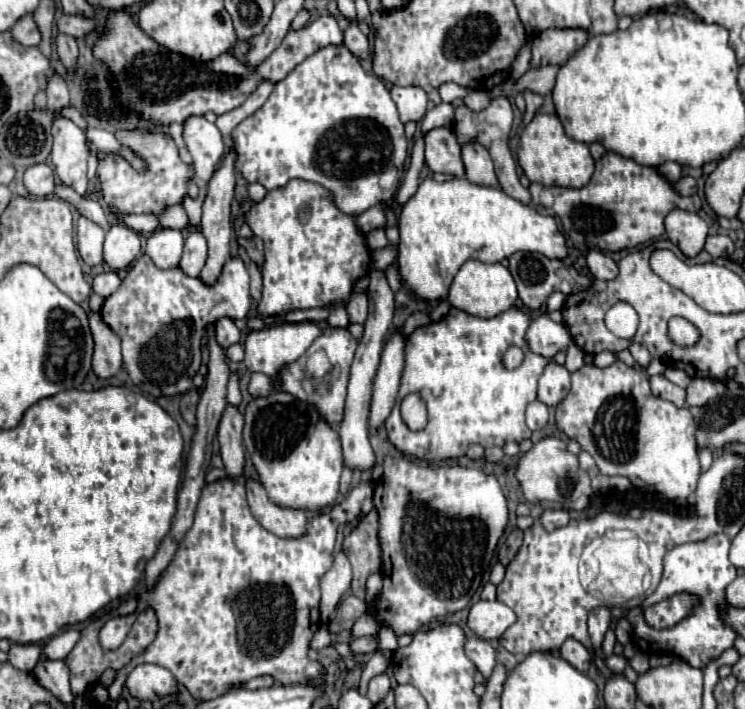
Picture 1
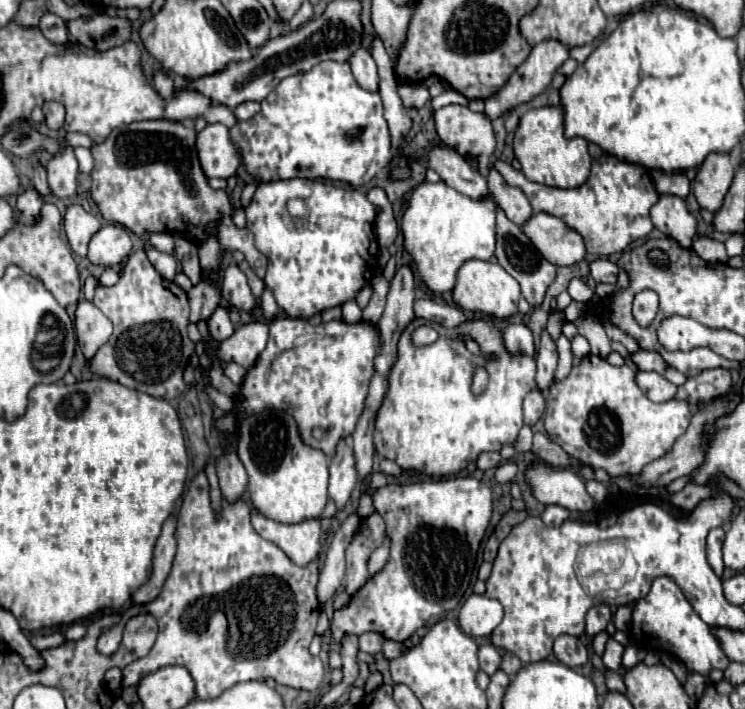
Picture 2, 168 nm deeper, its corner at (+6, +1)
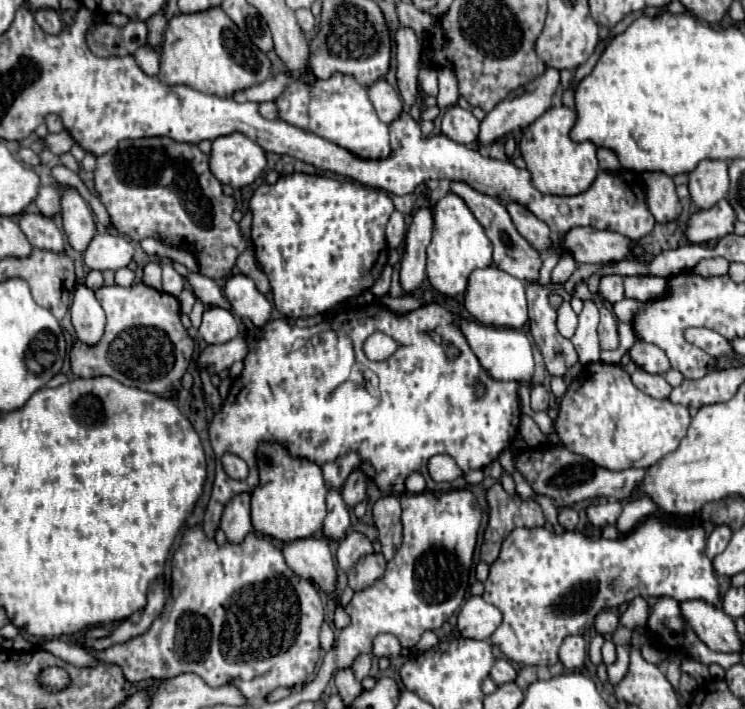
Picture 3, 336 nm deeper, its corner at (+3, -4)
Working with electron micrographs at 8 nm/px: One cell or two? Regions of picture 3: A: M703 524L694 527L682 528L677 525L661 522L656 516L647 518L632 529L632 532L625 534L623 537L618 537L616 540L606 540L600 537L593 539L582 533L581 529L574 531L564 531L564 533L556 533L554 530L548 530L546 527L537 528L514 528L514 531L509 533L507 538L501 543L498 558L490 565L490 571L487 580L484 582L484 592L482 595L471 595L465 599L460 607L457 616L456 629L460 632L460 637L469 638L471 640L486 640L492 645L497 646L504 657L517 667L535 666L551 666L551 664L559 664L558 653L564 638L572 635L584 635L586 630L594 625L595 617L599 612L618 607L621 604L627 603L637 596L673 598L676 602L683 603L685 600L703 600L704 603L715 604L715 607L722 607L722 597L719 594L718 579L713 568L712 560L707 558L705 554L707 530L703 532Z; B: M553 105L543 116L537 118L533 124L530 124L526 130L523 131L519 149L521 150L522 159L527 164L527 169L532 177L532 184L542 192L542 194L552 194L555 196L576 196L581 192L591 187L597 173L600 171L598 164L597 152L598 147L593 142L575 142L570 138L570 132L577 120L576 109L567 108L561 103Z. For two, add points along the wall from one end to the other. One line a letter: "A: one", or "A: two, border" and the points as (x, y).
A: two, border (482, 595), (501, 614), (501, 621), (490, 634), (489, 639)
B: one

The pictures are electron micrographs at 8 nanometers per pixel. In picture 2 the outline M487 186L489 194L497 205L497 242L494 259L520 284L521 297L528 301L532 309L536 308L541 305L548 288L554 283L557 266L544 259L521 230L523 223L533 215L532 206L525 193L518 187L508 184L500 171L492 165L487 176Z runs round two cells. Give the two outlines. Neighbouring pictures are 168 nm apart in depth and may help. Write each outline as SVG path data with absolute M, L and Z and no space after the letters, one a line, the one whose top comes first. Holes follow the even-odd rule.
M491 165L487 176L489 194L494 199L497 208L504 211L508 220L516 225L523 223L533 215L528 198L518 187L512 187L496 167Z
M497 208L496 233L497 242L494 259L520 284L521 297L528 301L530 307L533 309L540 306L545 299L544 296L548 288L556 279L557 266L543 258L543 255L536 250L527 236L524 236L521 226L508 220L500 208Z

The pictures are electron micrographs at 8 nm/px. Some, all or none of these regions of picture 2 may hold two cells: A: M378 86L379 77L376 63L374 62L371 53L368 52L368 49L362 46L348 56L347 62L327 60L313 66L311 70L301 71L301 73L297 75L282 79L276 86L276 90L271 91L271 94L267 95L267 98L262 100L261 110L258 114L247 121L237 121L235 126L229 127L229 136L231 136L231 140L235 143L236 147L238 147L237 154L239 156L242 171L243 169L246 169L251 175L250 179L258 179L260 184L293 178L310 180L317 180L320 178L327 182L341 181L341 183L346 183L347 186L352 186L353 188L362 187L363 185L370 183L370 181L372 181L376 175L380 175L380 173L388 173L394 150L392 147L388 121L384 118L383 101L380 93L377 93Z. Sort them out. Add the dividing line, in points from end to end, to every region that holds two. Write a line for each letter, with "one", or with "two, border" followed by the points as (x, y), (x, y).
A: two, border (347, 62), (355, 80), (364, 88), (376, 91)

